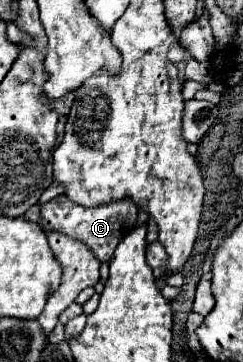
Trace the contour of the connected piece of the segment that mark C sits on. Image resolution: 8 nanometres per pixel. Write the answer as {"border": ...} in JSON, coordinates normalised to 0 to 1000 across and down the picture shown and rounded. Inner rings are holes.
{"border":[[[226,541],[218,552],[202,552],[193,564],[169,569],[169,608],[160,624],[185,635],[185,646],[202,641],[243,641],[267,652],[292,652],[309,663],[333,663],[399,718],[416,724],[449,724],[481,674],[498,669],[498,657],[514,657],[514,646],[539,641],[547,619],[564,608],[564,569],[547,558],[465,558],[465,564],[432,564],[432,569],[399,569],[399,575],[342,575],[259,541]]]}

